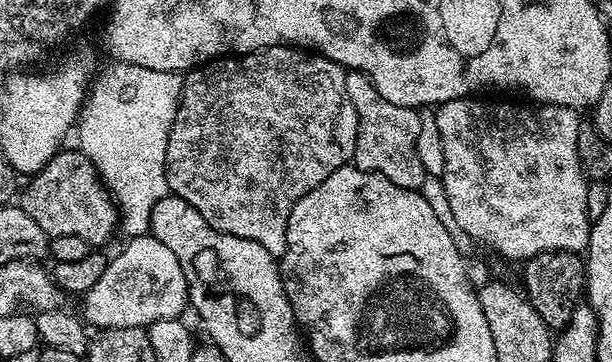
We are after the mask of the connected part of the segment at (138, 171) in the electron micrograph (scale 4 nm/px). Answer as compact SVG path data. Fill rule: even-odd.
M119 62L111 65L113 68L109 72L104 72L100 76L100 81L91 87L90 93L87 95L86 103L83 105L82 111L78 117L78 132L80 128L80 144L79 151L84 152L90 158L90 162L100 172L100 178L104 181L104 185L111 192L113 200L116 201L118 209L118 228L121 233L125 232L125 237L143 236L150 229L150 218L152 211L157 202L166 195L169 195L168 179L164 173L166 166L166 146L168 145L168 135L172 129L172 123L176 117L176 111L180 105L180 85L181 77L175 72L167 72L166 70L150 70L146 66L134 66L133 64L121 64Z

